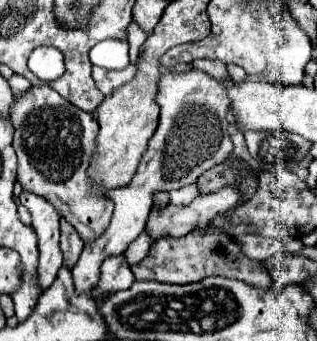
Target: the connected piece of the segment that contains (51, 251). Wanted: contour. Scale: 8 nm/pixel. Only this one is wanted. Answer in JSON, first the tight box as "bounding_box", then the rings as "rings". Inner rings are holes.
{"bounding_box":[19,192,63,290],"rings":[[[23,192],[19,200],[33,216],[33,230],[39,244],[37,280],[41,290],[47,290],[55,282],[57,272],[63,264],[63,254],[59,248],[59,216],[47,200],[41,200],[41,196]]]}

